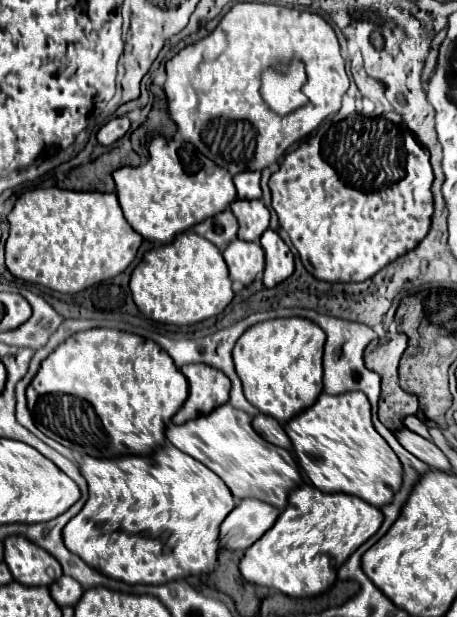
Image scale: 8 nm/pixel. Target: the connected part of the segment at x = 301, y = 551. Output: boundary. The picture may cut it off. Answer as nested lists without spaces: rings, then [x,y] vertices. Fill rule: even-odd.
[[[302,485],[290,493],[288,505],[284,513],[280,513],[274,527],[264,533],[250,549],[246,549],[240,561],[240,573],[248,583],[278,589],[288,597],[304,597],[304,595],[320,595],[328,591],[334,581],[340,565],[356,551],[362,543],[366,543],[382,525],[382,511],[364,499],[348,493],[324,493],[312,485]]]

